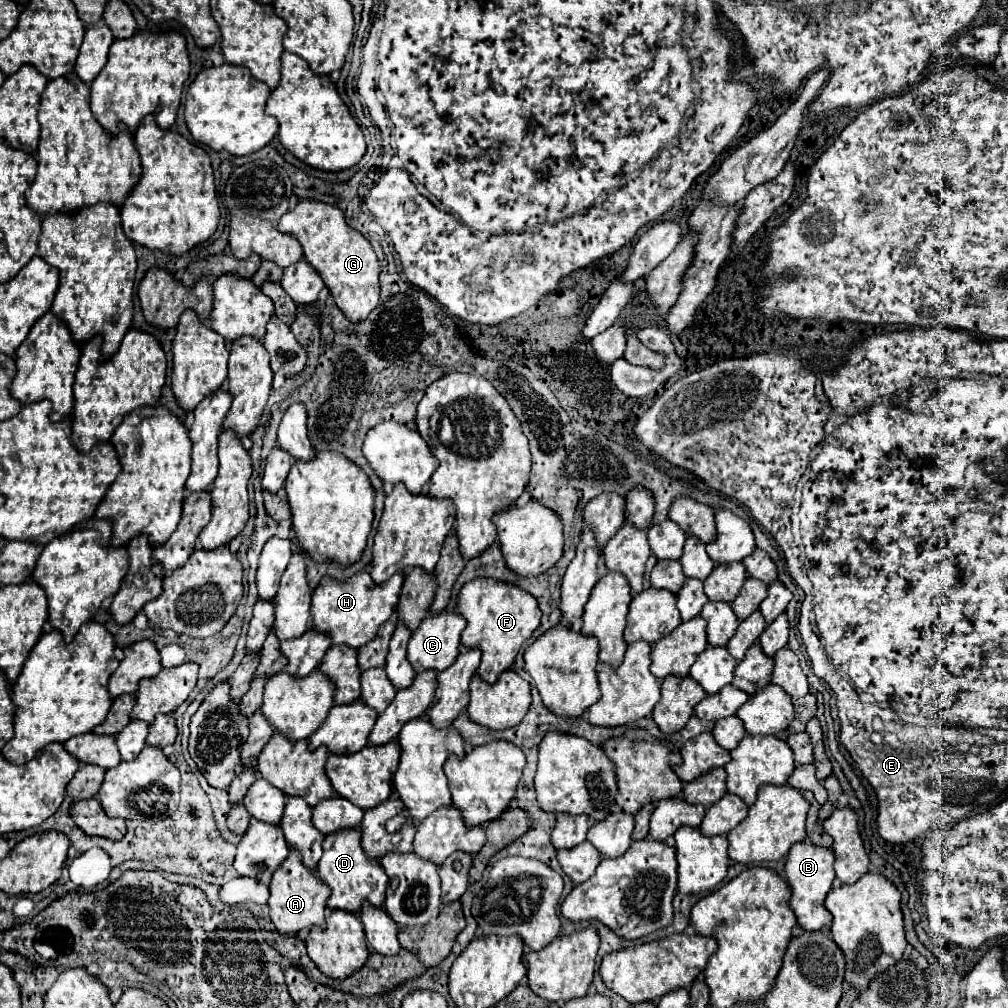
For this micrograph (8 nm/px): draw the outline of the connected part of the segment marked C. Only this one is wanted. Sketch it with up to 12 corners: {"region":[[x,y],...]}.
{"region":[[429,611],[409,639],[415,671],[447,669],[465,619]]}

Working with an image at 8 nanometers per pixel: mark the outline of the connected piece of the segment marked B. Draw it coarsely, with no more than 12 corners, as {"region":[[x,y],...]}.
{"region":[[791,847],[791,909],[807,931],[831,925],[833,849]]}

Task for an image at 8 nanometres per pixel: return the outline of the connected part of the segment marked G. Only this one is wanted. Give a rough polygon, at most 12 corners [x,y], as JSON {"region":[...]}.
{"region":[[317,199],[281,217],[335,303],[361,321],[379,259],[343,211]]}

